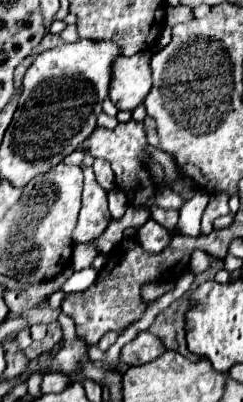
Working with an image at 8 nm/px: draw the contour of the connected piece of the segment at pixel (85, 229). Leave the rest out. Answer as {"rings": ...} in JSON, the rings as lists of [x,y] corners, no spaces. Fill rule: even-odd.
{"rings":[[[83,166],[83,176],[85,176],[83,206],[77,228],[73,230],[73,242],[87,242],[97,238],[111,222],[107,208],[107,190],[99,186],[91,166]]]}

